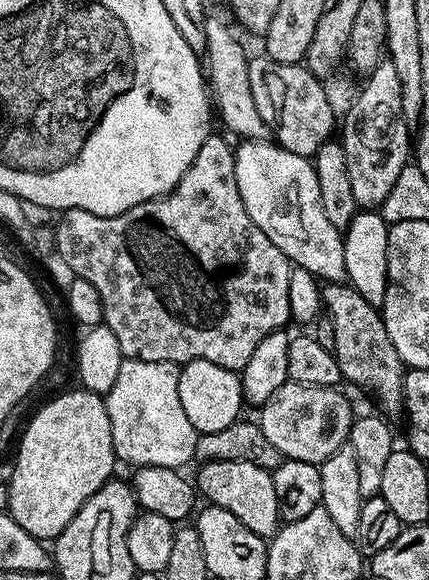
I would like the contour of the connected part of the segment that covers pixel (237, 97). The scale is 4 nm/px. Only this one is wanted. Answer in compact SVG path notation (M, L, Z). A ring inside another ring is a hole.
M205 18L203 29L206 43L202 54L202 63L206 68L206 83L209 88L216 87L214 103L220 106L220 115L224 123L236 135L244 135L245 140L263 140L269 134L269 129L258 113L258 105L254 105L254 97L248 88L249 52L244 52L242 44L236 40L236 35L220 19Z

